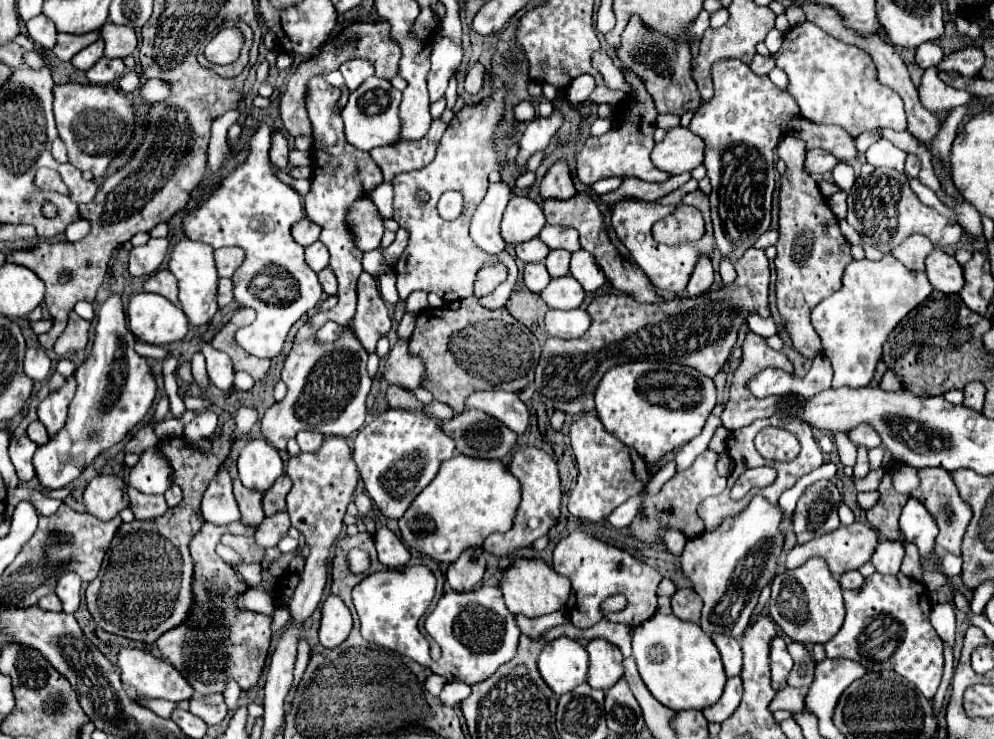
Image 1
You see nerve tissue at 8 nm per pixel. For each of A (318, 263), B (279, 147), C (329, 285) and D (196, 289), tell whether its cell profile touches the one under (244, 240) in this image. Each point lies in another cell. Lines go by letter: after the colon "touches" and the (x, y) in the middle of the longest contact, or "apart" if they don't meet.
A: touches (307, 263)
B: touches (268, 151)
C: touches (320, 283)
D: touches (203, 242)

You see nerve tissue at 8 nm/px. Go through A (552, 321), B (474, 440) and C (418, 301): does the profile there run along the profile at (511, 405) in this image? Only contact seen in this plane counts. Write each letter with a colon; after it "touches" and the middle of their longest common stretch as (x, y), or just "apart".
A: apart
B: touches (494, 418)
C: apart

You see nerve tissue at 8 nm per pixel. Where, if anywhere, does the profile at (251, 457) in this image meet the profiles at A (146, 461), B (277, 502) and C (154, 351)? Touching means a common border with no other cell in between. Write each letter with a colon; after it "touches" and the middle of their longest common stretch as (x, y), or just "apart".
A: apart
B: touches (273, 482)
C: apart

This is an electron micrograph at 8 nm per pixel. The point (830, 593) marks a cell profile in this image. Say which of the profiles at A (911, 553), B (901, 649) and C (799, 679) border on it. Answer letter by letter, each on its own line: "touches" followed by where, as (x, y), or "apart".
A: apart
B: touches (843, 619)
C: touches (796, 641)

